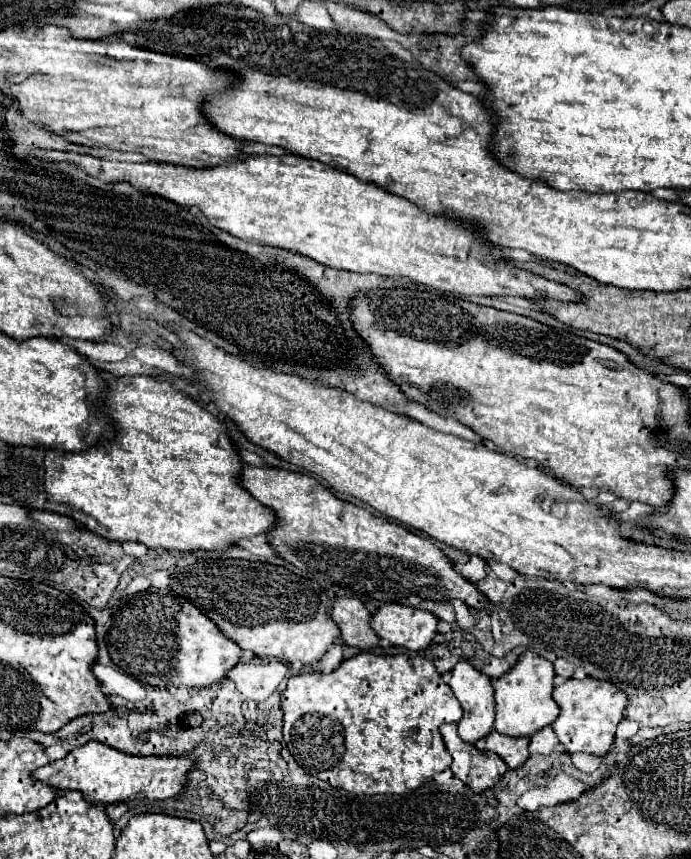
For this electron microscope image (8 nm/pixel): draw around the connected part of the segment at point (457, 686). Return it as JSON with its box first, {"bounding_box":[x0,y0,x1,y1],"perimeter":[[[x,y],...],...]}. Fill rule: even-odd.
{"bounding_box":[450,661,494,743],"perimeter":[[[460,661],[452,669],[450,687],[464,709],[464,717],[458,721],[458,735],[466,743],[476,743],[478,739],[484,739],[494,727],[494,697],[492,697],[494,689],[490,685],[490,677],[480,673],[478,669],[474,669],[468,661]]]}

